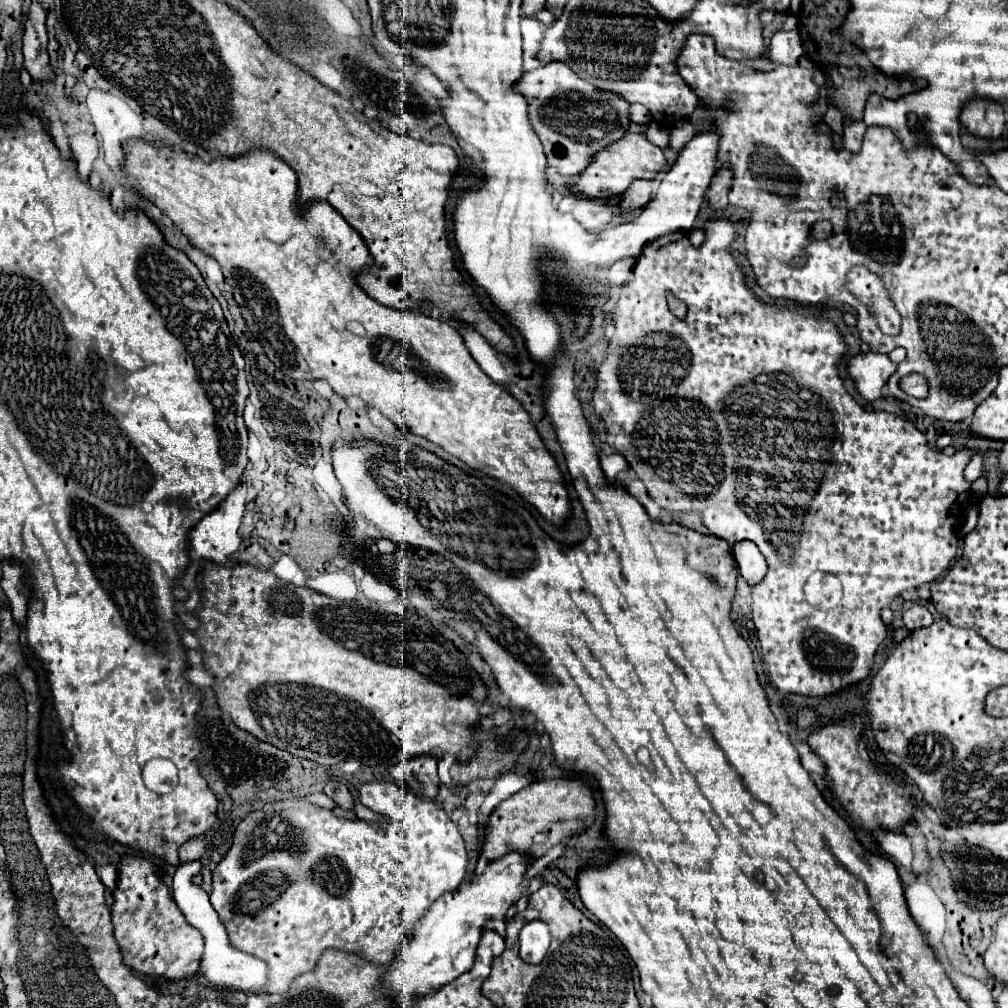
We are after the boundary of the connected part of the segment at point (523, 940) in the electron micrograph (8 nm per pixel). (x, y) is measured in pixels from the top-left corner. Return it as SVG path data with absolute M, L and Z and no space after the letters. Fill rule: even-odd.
M533 920L521 929L519 934L519 955L526 963L540 964L546 956L551 943L551 936L546 923Z

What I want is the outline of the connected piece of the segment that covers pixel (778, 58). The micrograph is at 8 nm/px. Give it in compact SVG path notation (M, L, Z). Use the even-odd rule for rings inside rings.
M798 29L776 31L770 39L768 55L770 55L768 59L774 63L796 65L798 59L804 55L804 47L802 47L802 39L800 39Z

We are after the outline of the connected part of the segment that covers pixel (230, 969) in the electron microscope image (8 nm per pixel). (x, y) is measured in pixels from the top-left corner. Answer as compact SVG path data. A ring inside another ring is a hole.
M192 861L192 863L184 863L176 869L176 875L174 875L174 885L172 885L172 891L174 891L174 899L180 907L180 911L184 913L186 921L200 929L200 933L204 935L206 939L206 951L204 951L204 957L202 957L202 965L200 965L200 975L208 981L208 985L212 985L214 989L220 989L220 991L226 991L228 989L238 989L238 991L248 991L248 993L262 993L262 987L266 983L266 965L248 955L248 953L242 953L242 951L236 951L230 943L228 943L228 935L226 935L226 929L222 925L222 921L218 919L216 911L212 909L210 905L210 899L206 895L206 891L198 885L192 883L192 877L200 873L200 863L198 861Z

